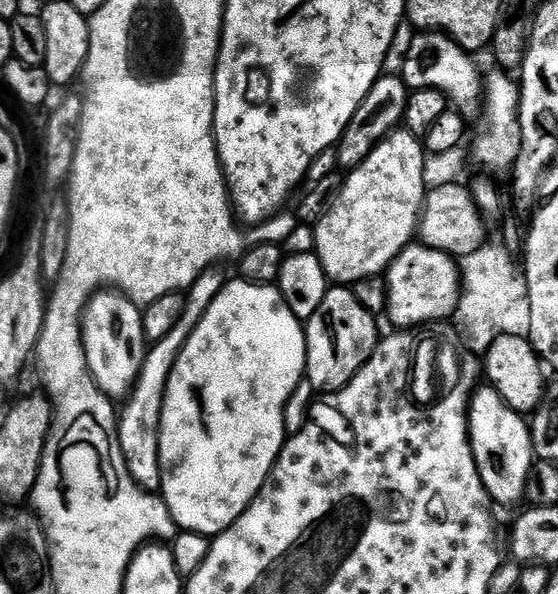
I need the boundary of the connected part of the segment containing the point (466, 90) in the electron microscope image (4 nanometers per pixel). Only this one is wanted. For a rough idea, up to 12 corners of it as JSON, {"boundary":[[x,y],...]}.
{"boundary":[[420,31],[402,76],[437,89],[457,113],[482,109],[482,73],[447,33]]}

